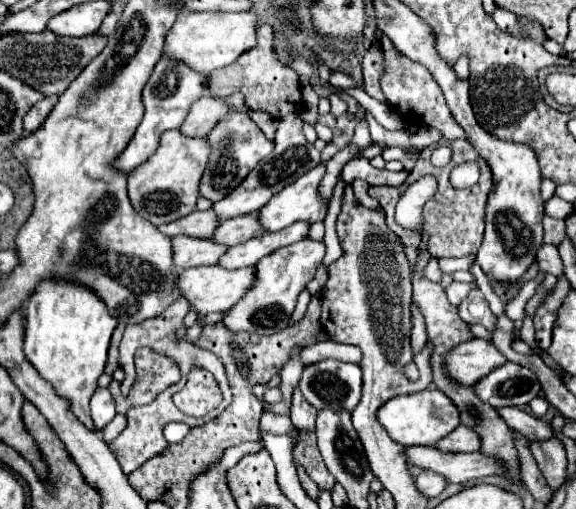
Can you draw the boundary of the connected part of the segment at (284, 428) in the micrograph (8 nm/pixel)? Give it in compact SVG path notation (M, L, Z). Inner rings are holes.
M264 412L262 420L260 420L260 430L264 432L274 432L274 434L288 434L294 442L294 446L298 444L298 430L292 426L288 416L278 416L278 414L268 414Z

